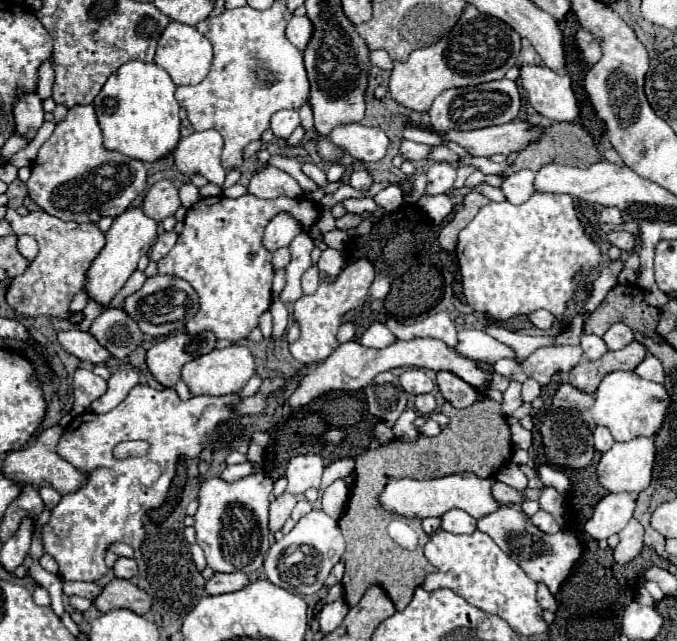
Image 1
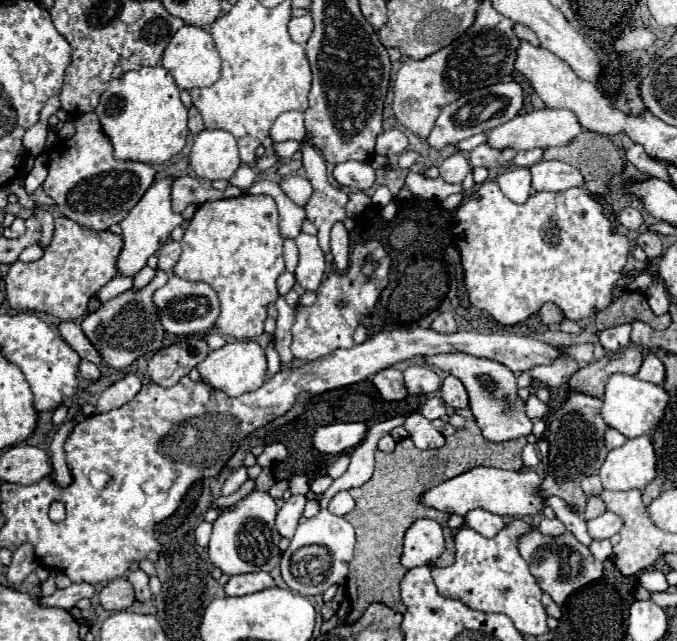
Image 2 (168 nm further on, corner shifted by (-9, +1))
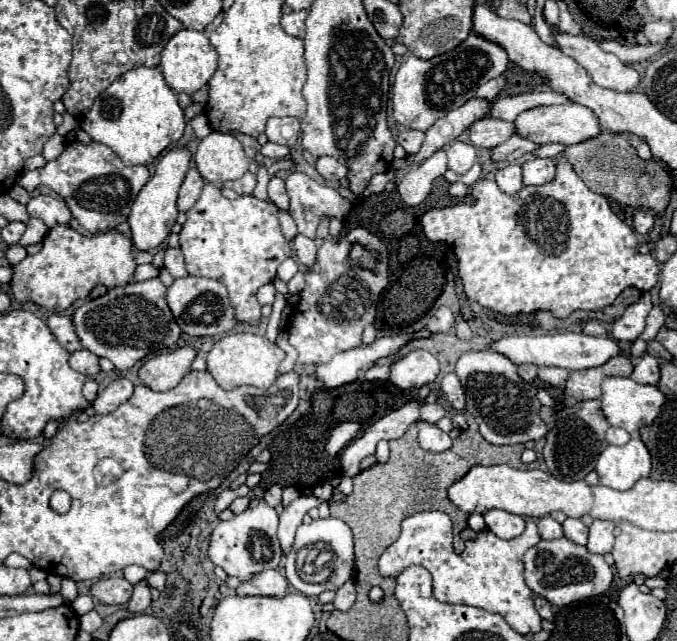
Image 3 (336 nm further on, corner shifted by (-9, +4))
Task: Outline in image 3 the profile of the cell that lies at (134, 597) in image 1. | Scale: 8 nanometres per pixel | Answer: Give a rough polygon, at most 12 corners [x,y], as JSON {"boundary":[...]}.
{"boundary":[[122,576],[94,582],[90,592],[102,604],[128,604],[132,584]]}

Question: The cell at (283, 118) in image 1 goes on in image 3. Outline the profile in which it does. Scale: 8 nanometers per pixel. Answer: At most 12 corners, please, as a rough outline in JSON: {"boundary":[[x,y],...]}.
{"boundary":[[270,118],[270,142],[294,146],[300,134],[298,118]]}

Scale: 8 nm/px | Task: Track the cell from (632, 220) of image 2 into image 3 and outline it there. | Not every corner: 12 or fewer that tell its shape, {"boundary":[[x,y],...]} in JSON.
{"boundary":[[636,210],[632,216],[636,232],[646,234],[654,226],[648,210]]}

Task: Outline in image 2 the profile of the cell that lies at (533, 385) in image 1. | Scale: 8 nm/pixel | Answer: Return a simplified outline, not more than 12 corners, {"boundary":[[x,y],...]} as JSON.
{"boundary":[[448,375],[442,401],[454,409],[468,407],[464,385]]}

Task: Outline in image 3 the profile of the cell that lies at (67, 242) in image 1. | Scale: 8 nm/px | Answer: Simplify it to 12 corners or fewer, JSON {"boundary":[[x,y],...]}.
{"boundary":[[54,226],[12,266],[18,302],[68,310],[128,284],[132,240]]}

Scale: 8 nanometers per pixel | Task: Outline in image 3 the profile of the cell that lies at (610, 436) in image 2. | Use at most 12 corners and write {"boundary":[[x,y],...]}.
{"boundary":[[608,428],[608,444],[622,446],[630,440],[624,428]]}

